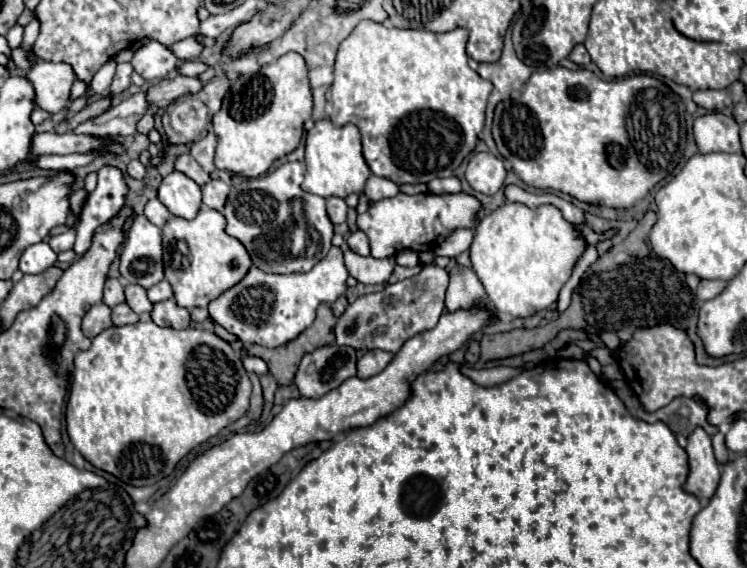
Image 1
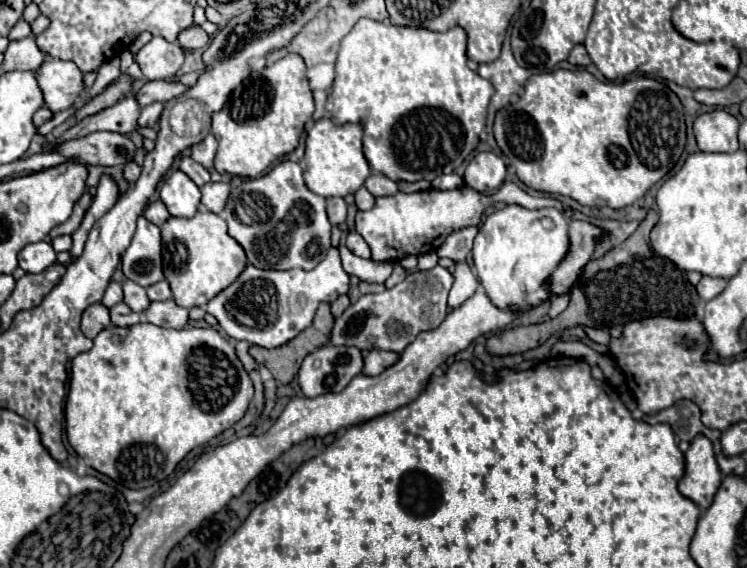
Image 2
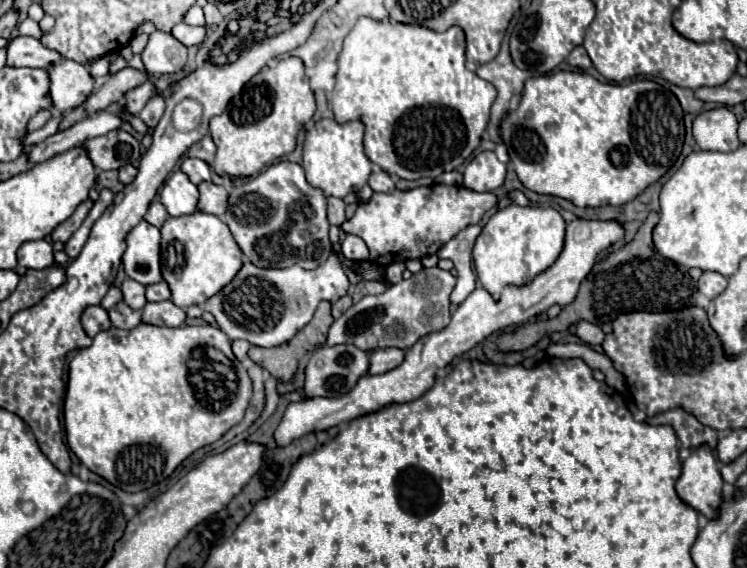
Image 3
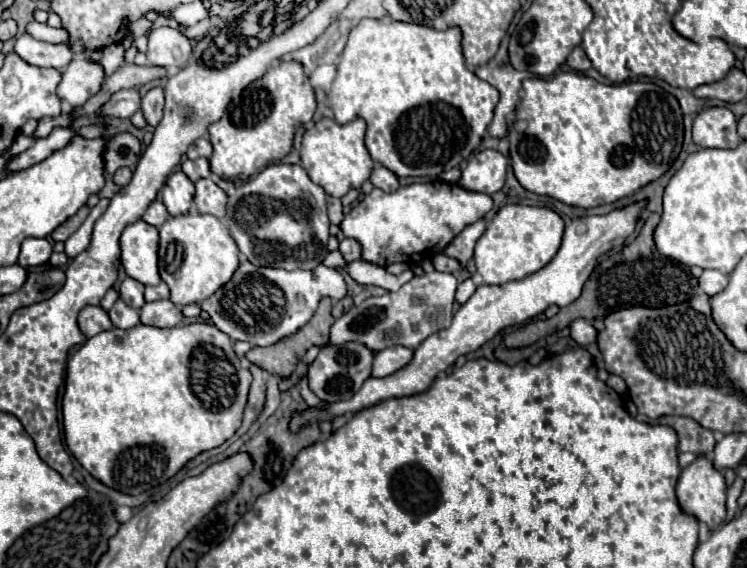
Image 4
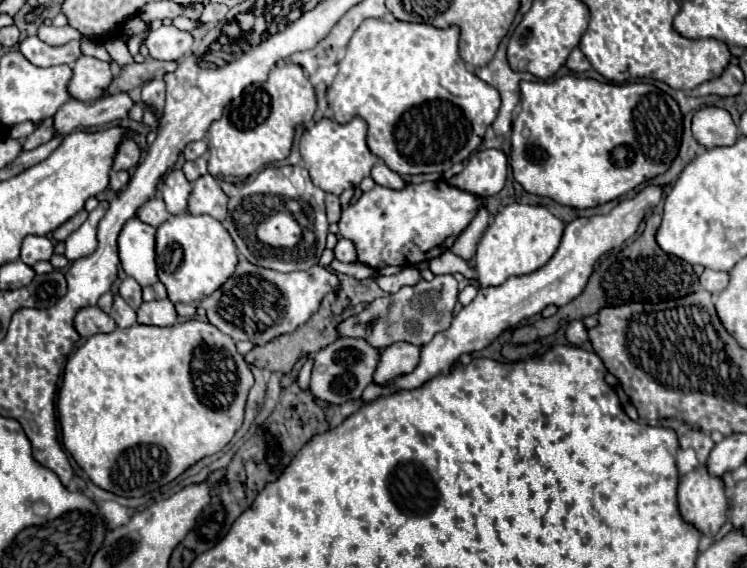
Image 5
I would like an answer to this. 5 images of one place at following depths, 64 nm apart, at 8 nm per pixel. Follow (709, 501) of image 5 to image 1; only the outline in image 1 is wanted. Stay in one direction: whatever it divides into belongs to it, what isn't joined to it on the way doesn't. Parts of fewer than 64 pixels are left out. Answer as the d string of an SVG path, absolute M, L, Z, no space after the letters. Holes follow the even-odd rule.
M696 428L688 436L686 454L690 472L684 482L684 492L708 502L720 482L720 464L714 458L710 436L702 428Z

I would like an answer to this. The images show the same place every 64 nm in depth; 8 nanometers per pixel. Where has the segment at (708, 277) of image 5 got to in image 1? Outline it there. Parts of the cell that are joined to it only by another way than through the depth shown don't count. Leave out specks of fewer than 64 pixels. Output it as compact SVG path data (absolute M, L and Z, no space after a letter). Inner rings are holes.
M700 280L698 288L696 288L696 296L700 300L712 300L724 288L726 288L726 282L724 280Z

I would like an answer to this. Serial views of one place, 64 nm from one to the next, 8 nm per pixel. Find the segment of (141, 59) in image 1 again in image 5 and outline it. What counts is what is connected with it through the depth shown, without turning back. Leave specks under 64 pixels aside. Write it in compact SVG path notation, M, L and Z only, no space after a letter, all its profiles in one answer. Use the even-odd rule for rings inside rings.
M160 26L146 36L150 56L156 60L180 60L192 50L194 38L190 32L178 30L176 26Z

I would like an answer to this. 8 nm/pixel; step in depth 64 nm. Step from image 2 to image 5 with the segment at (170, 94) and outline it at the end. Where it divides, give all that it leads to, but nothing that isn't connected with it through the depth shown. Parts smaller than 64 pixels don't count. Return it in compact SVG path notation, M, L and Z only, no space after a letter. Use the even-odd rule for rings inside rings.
M110 94L102 96L94 102L72 100L64 104L54 116L54 136L66 136L78 128L88 126L104 126L114 120L126 118L132 108L132 100L128 94Z

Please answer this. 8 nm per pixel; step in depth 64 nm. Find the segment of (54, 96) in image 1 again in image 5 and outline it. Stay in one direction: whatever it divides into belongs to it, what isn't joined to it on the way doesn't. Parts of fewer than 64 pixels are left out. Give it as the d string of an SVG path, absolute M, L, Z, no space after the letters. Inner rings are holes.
M80 56L72 70L74 76L72 82L68 84L68 92L82 102L92 102L96 98L102 98L114 78L110 62L102 62L92 56Z

